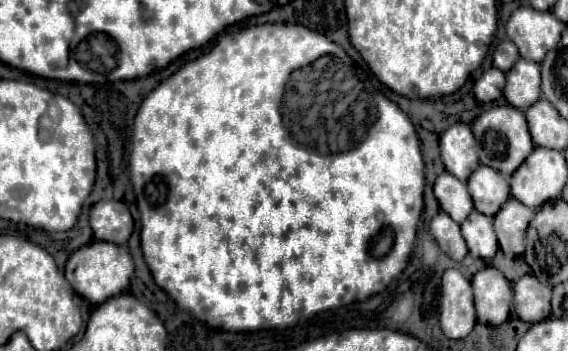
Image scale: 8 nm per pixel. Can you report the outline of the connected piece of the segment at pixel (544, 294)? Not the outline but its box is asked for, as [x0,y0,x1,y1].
[513,275,551,323]

